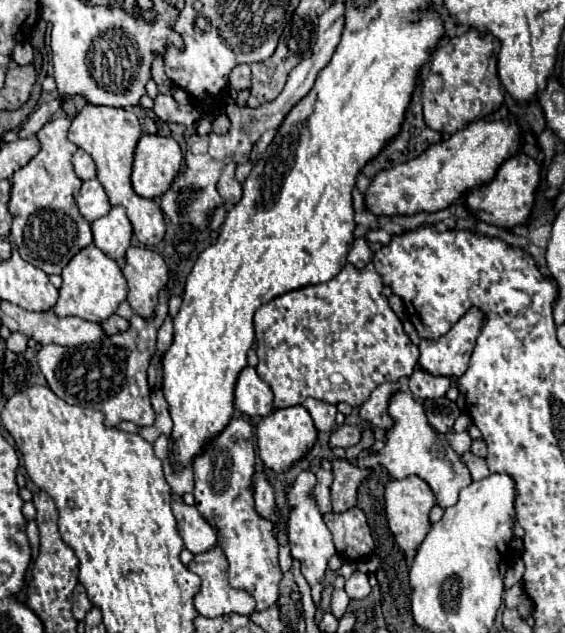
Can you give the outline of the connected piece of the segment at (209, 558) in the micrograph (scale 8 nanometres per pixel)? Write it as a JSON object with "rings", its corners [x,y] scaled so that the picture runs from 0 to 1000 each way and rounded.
{"rings":[[[382,858],[372,870],[343,877],[343,883],[333,889],[333,899],[343,902],[358,915],[358,930],[343,946],[343,956],[347,956],[354,972],[361,972],[361,975],[389,975],[389,972],[404,972],[404,968],[442,972],[453,962],[453,949],[439,934],[407,927],[407,921],[404,921],[404,886],[400,886],[400,877],[396,877],[389,858]]]}

